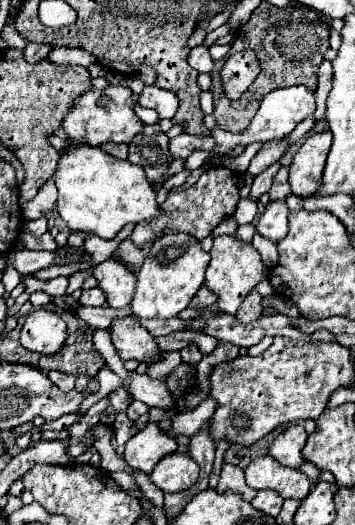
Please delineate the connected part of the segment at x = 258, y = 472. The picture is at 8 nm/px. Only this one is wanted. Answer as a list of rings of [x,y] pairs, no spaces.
[[[270,456],[254,458],[244,472],[248,486],[256,490],[270,488],[280,492],[284,498],[296,500],[306,498],[310,492],[310,480],[306,478],[306,474],[300,474],[300,470],[294,468],[282,468]]]

